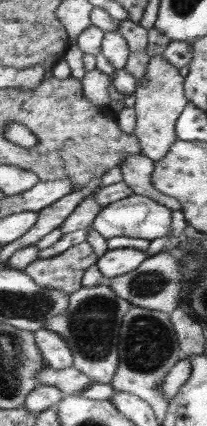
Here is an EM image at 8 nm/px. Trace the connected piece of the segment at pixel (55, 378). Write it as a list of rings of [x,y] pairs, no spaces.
[[[73,366],[61,370],[43,367],[37,371],[35,380],[39,380],[39,385],[55,386],[63,397],[82,395],[83,389],[93,383],[89,376]]]

